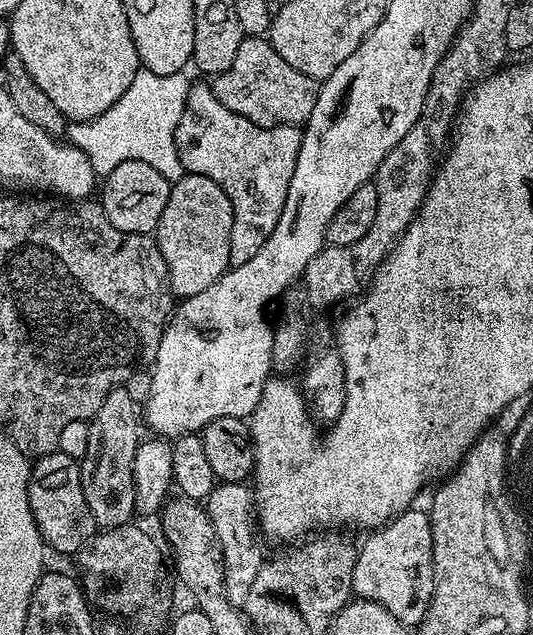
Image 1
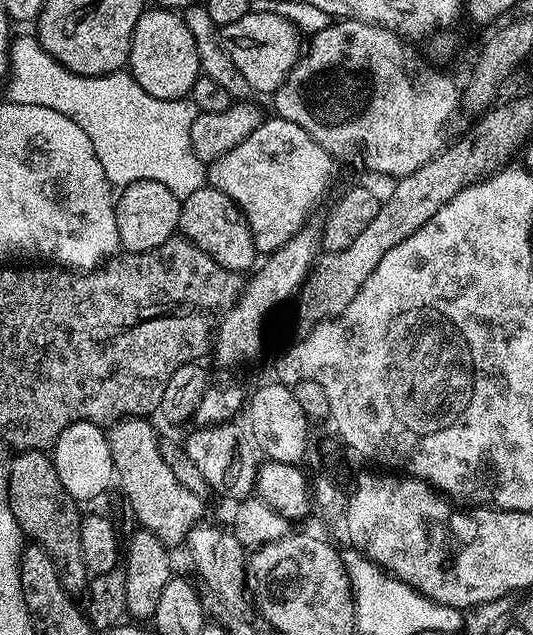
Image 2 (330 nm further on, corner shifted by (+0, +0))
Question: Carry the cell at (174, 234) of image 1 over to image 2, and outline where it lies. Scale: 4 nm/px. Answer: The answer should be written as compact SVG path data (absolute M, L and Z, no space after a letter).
M205 186L181 199L178 232L183 239L198 246L198 250L210 254L210 258L214 258L218 266L231 272L247 273L247 268L251 269L257 263L258 253L254 238L242 210L217 188Z

